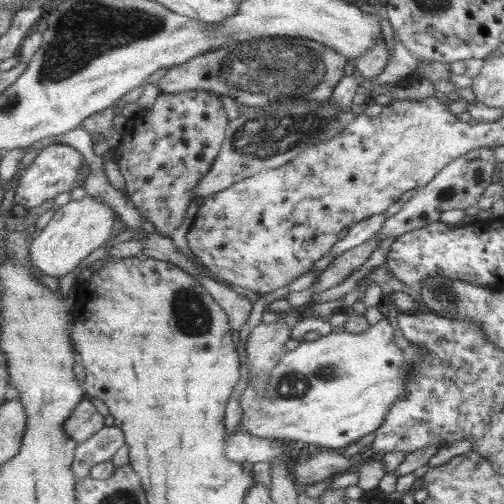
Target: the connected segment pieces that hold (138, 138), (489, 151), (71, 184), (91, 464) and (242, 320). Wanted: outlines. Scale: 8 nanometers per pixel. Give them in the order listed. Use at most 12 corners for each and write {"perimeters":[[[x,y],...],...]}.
{"perimeters":[[[210,90],[161,92],[127,119],[128,196],[184,224],[228,136]],[[492,148],[455,158],[379,234],[399,237],[478,203],[494,180]],[[41,144],[15,192],[21,211],[82,186],[85,155]],[[107,426],[79,443],[74,471],[86,482],[93,469],[112,461],[127,438]],[[195,274],[239,333],[252,301],[209,277]]]}

